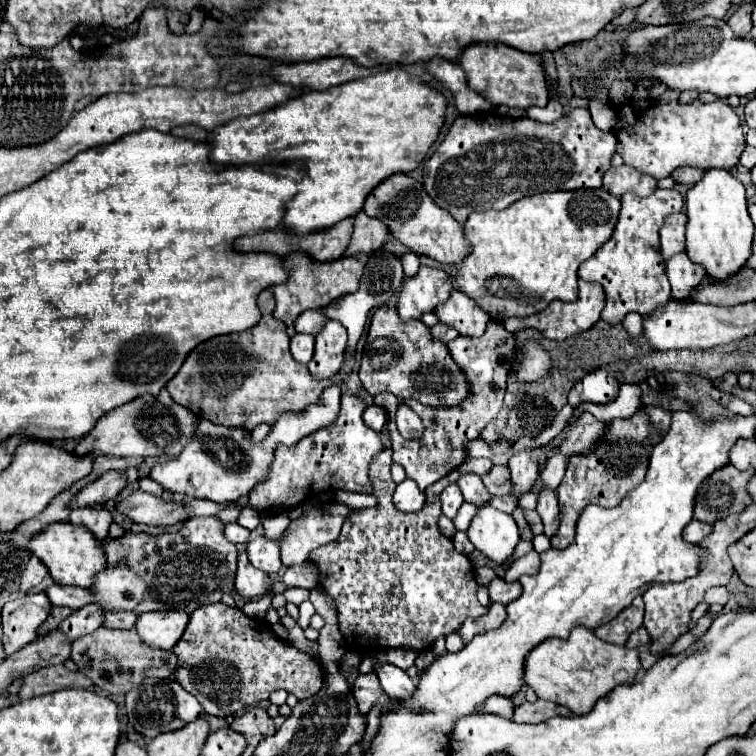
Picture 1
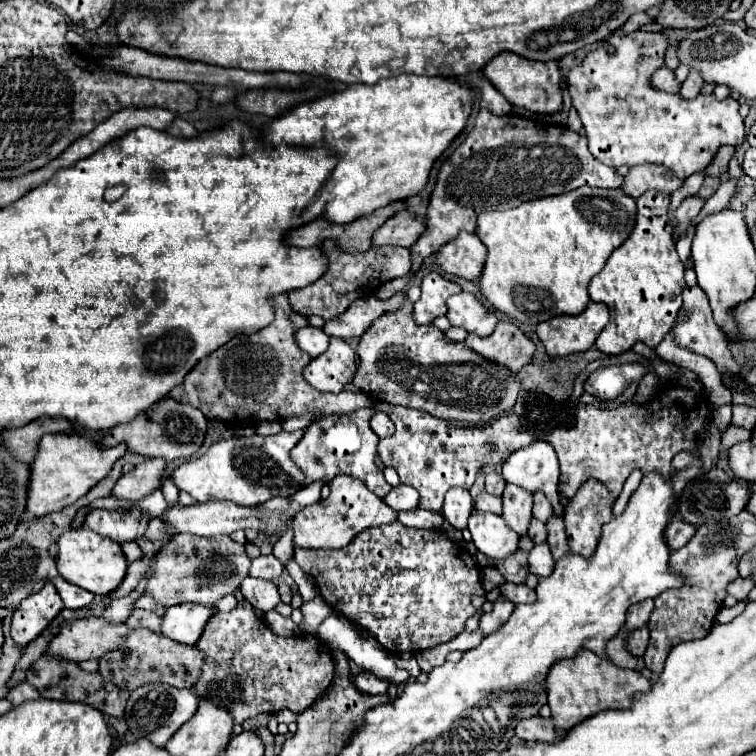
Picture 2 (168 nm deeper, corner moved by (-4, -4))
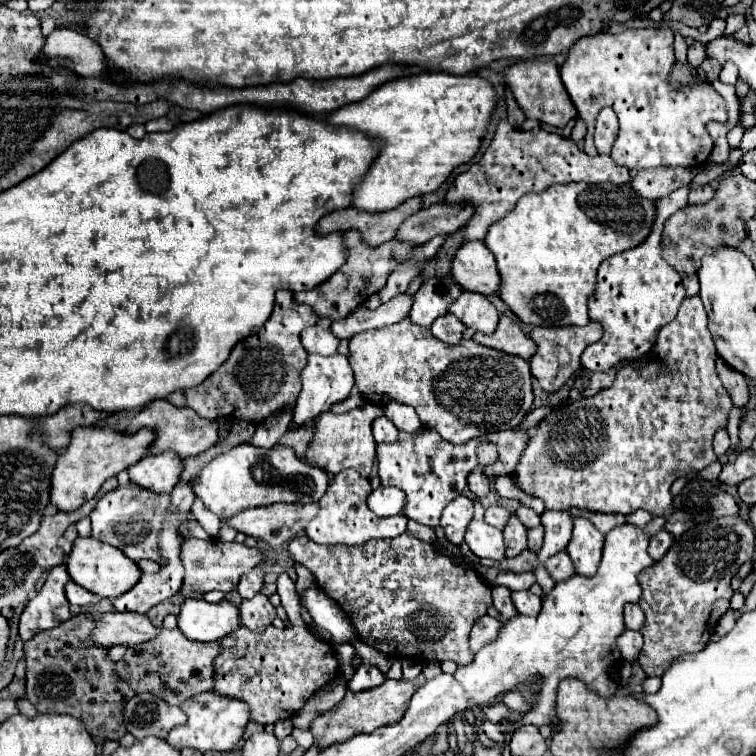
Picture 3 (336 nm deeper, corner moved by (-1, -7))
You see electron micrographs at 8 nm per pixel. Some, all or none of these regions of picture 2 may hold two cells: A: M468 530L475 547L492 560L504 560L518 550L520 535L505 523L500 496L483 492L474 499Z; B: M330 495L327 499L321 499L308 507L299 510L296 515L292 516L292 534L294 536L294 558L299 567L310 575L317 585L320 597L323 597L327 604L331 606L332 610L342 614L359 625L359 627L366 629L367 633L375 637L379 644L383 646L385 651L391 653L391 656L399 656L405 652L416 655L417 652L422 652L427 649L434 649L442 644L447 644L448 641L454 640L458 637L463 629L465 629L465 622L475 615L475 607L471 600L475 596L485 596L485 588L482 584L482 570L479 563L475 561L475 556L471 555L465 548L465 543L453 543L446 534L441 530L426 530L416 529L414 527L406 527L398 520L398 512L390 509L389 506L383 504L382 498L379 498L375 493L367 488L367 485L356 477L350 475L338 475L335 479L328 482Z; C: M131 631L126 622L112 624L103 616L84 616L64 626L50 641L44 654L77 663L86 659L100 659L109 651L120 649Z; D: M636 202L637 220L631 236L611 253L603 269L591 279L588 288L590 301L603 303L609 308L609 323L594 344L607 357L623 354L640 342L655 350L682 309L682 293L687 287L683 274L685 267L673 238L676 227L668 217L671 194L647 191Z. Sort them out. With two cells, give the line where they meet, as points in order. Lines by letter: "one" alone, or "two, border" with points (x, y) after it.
A: two, border (474, 510), (488, 511), (501, 514)
B: two, border (397, 519), (394, 523), (365, 528), (341, 548), (294, 546)
C: one
D: one

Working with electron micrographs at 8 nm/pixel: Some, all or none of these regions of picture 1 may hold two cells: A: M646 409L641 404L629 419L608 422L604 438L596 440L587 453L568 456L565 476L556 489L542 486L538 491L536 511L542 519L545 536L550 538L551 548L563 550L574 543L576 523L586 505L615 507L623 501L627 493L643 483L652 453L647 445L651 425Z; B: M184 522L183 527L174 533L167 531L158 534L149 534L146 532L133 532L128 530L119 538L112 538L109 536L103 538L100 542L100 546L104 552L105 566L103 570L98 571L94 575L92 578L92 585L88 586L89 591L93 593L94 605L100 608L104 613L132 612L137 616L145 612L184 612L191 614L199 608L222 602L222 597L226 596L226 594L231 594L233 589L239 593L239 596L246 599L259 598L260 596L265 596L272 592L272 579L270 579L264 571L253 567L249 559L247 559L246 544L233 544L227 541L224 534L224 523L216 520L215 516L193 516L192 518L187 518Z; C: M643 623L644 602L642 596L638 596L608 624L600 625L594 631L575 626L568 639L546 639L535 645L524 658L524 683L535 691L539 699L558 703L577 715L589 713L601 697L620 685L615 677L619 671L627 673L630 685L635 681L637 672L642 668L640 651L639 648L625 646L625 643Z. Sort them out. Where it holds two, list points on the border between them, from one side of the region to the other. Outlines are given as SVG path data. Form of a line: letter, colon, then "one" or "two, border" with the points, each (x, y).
A: two, border (556, 489), (559, 523), (556, 530), (549, 537)
B: two, border (236, 544), (237, 560), (234, 588)
C: two, border (594, 631), (602, 640), (624, 646)

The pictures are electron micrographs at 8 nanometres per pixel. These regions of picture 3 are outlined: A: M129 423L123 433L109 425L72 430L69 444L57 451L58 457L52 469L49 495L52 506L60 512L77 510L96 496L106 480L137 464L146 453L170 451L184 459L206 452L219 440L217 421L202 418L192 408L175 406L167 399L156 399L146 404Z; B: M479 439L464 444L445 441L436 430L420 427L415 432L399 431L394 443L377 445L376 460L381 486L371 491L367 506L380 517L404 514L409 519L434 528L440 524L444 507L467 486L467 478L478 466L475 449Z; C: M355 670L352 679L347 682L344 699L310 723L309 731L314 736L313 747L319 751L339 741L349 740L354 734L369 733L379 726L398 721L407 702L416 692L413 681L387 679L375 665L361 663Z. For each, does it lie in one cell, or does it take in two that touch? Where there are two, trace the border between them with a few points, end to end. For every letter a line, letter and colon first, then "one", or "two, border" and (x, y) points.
A: two, border (123, 433), (131, 434), (147, 427), (153, 434), (148, 444), (148, 452)
B: two, border (381, 486), (393, 485), (404, 493), (404, 513)
C: two, border (386, 678), (382, 683), (364, 691), (352, 692), (349, 689), (347, 690)

